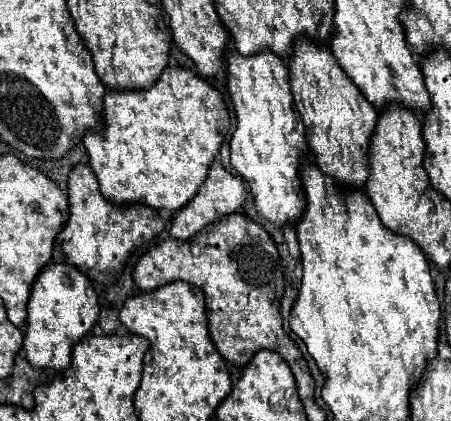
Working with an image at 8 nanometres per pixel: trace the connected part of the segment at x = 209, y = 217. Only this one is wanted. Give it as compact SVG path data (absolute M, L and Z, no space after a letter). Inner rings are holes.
M213 162L211 170L209 170L209 174L205 178L205 184L199 188L197 196L185 208L181 208L181 212L175 214L173 226L171 226L171 236L177 238L177 240L189 240L201 228L205 228L205 226L217 222L217 220L221 220L223 216L227 216L231 212L239 212L241 206L245 204L245 198L247 198L247 190L245 190L243 180L237 180L219 162Z

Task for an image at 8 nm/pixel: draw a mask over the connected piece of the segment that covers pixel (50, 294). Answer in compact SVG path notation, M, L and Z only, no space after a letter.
M49 264L35 280L31 298L27 304L27 330L25 330L25 358L33 368L53 368L53 370L65 370L71 364L71 348L89 334L89 330L97 324L99 318L99 298L93 290L93 284L87 276L79 274L75 266L67 264Z

